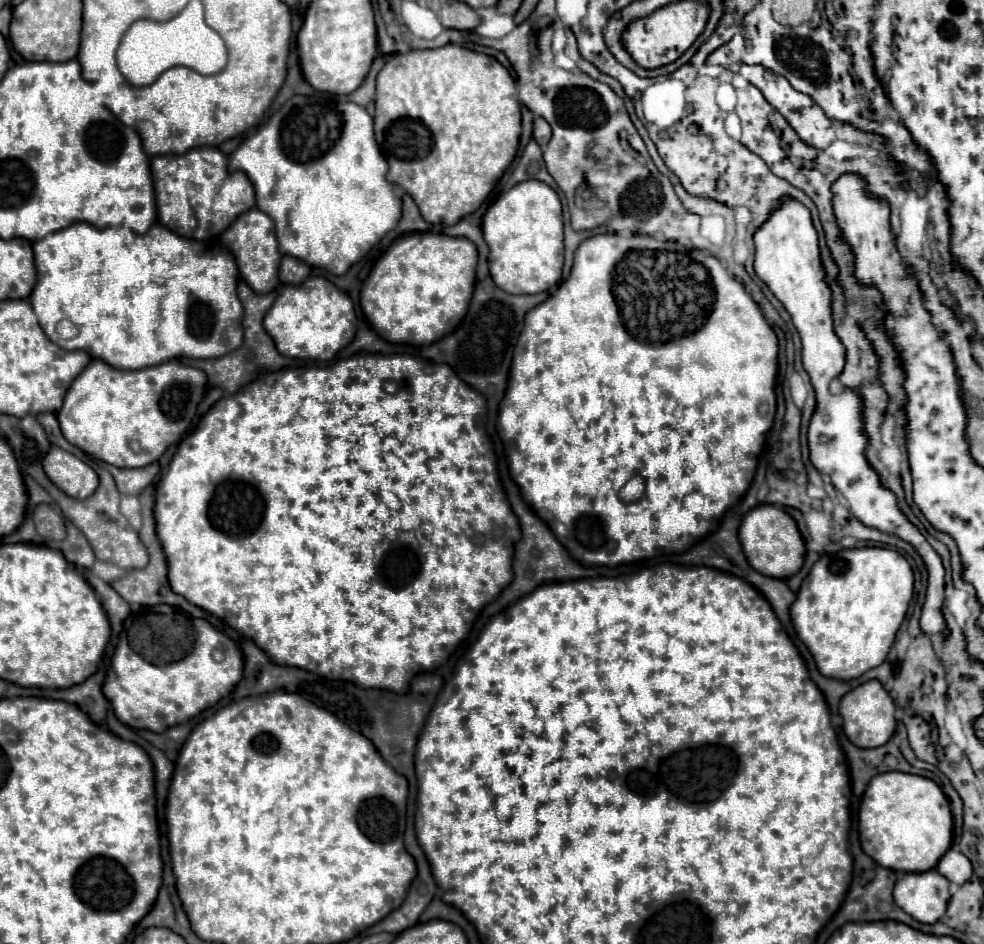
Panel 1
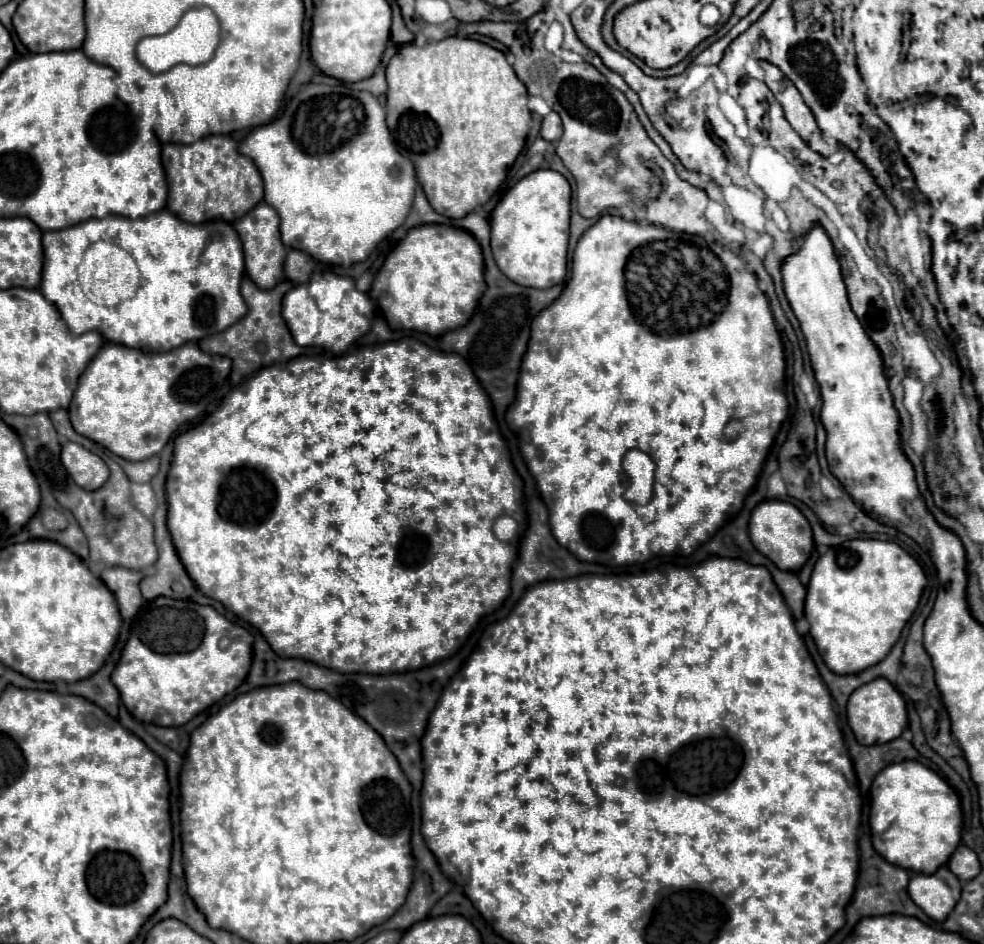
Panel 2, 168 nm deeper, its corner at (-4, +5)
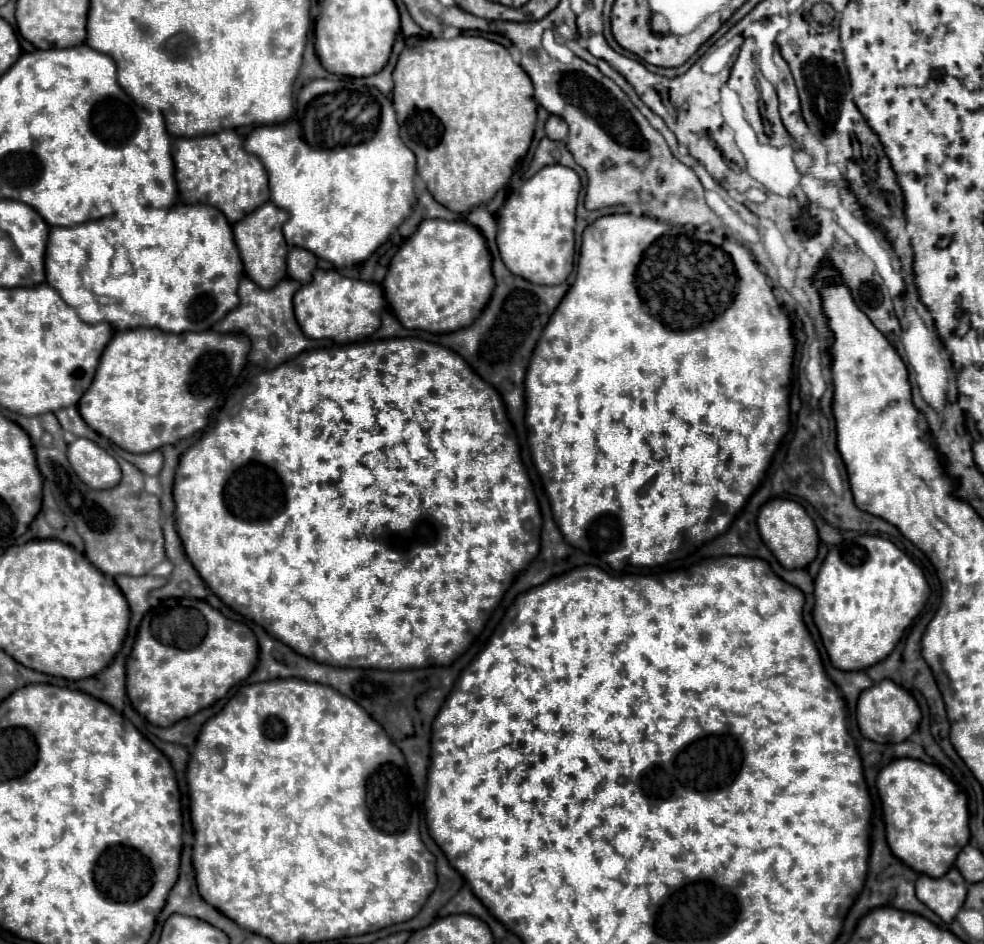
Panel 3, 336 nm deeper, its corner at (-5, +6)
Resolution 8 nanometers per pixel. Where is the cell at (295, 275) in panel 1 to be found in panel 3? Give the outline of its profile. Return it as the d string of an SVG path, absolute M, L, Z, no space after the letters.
M292 248L288 254L288 276L298 282L310 282L316 268L316 256L304 248Z

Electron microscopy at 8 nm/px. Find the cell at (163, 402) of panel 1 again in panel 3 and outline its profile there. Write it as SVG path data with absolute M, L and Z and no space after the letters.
M156 328L116 332L102 352L90 390L78 402L78 412L94 432L126 452L158 450L208 424L210 410L244 368L248 350L250 340L232 334L166 334Z

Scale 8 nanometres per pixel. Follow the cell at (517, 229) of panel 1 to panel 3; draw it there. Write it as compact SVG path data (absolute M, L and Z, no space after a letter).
M544 166L522 188L508 196L498 210L496 244L506 268L534 284L562 284L574 262L574 218L580 192L580 178L572 168Z

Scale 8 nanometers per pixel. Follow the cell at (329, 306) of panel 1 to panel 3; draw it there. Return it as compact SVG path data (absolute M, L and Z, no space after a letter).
M316 270L314 280L294 294L294 314L304 336L314 340L330 338L336 344L352 344L374 334L380 326L382 306L384 294L378 284L352 280L336 270Z

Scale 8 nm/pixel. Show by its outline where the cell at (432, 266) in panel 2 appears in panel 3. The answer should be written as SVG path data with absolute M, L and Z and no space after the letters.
M422 220L416 232L394 254L388 274L382 282L382 288L384 288L386 300L390 302L396 318L400 320L404 328L428 330L432 334L454 332L454 330L470 326L470 322L478 318L478 314L490 300L490 294L494 290L494 276L492 276L490 266L492 266L490 252L478 228L464 222Z

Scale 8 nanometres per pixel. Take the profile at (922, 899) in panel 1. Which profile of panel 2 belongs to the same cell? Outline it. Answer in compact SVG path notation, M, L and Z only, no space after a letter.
M941 867L933 875L915 875L909 881L911 899L935 921L945 921L961 897L961 881Z

